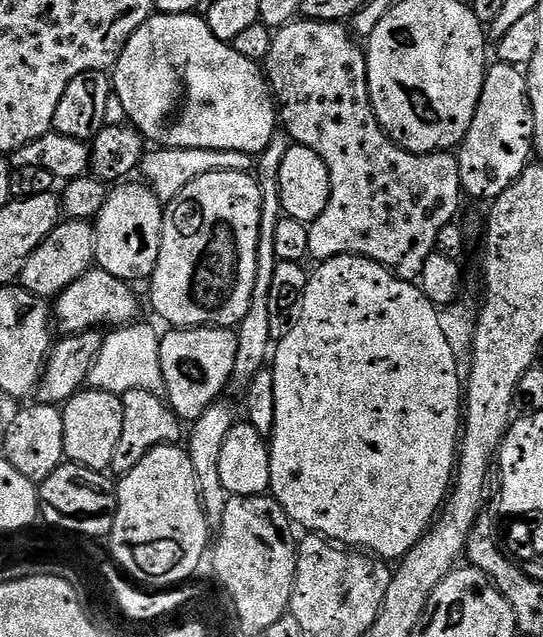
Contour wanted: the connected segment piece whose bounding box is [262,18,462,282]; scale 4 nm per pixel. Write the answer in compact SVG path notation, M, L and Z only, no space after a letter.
M297 18L292 21L291 24L285 24L284 27L275 29L274 35L272 37L272 45L270 46L270 54L266 59L262 61L262 67L267 75L269 84L272 85L272 94L276 98L276 103L278 105L278 120L282 125L283 131L286 133L289 141L294 144L301 144L306 146L310 150L314 150L314 154L318 154L318 158L322 158L322 162L326 162L326 170L330 170L330 202L326 206L326 210L322 210L322 214L313 224L310 225L308 233L310 234L310 250L308 251L309 257L313 261L323 262L334 258L335 256L365 256L367 260L372 260L375 264L383 264L384 267L390 268L395 276L402 278L403 280L411 280L413 282L419 281L420 275L422 274L422 266L426 266L426 258L431 252L435 252L436 243L438 242L438 233L442 230L442 226L453 223L457 219L456 211L460 208L460 200L462 201L462 189L460 187L460 162L459 159L451 151L447 152L408 152L402 146L398 146L394 143L386 133L384 133L384 127L378 122L378 118L374 114L374 106L370 102L370 86L368 85L368 57L366 55L365 49L360 48L358 45L357 37L353 35L351 31L343 23L333 22L330 20L310 20L307 18Z

